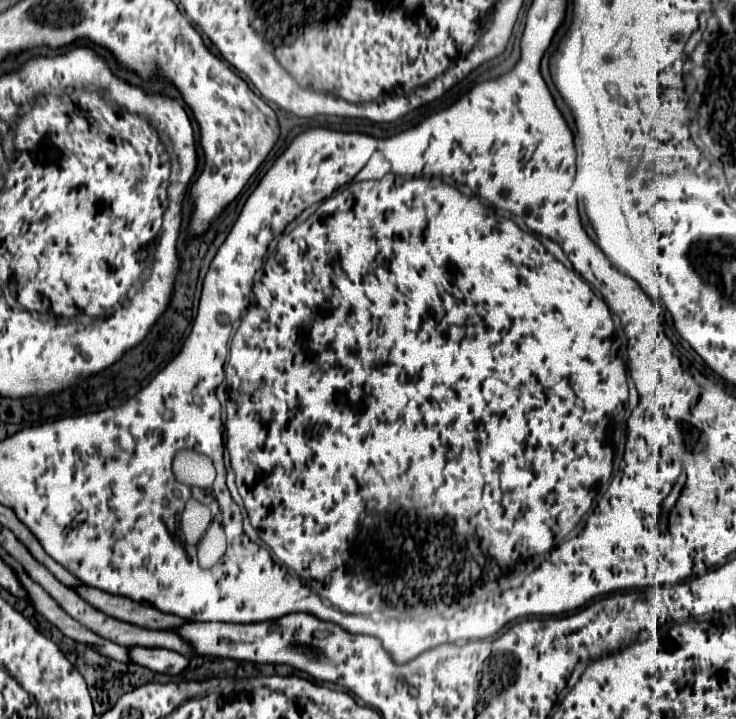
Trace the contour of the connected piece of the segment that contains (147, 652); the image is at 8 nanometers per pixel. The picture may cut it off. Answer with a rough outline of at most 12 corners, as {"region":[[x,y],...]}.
{"region":[[131,647],[133,663],[179,675],[189,659],[167,651]]}

